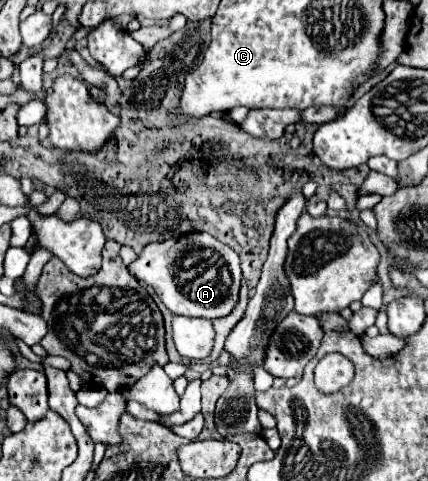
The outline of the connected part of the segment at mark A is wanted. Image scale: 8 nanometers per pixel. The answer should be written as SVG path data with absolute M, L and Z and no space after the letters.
M192 232L180 240L150 242L142 254L128 266L130 274L152 286L164 306L180 316L196 318L224 318L236 302L240 290L240 258L226 244L218 242L206 232Z

